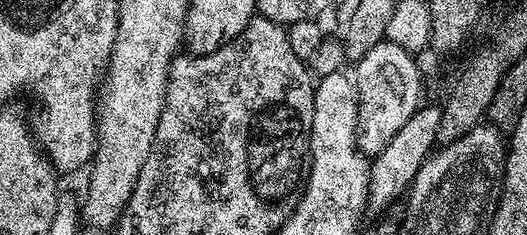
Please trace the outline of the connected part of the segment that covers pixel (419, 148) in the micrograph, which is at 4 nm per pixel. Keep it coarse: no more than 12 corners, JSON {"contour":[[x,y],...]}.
{"contour":[[424,104],[370,162],[367,204],[408,192],[436,146],[442,108]]}

